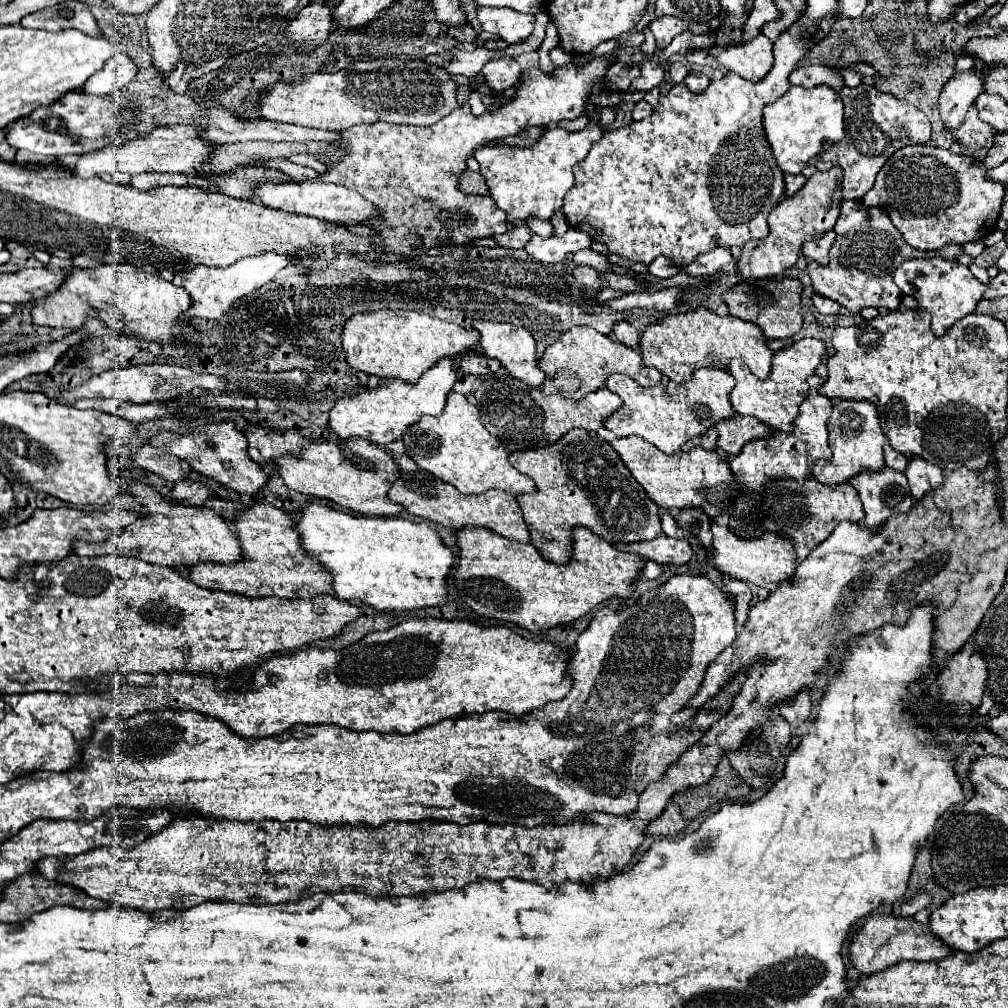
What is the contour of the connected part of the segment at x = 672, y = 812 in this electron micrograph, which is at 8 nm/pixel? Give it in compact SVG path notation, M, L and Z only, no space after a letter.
M669 804L665 808L665 812L653 820L647 828L647 832L655 838L661 838L661 836L675 836L679 832L685 830L685 820L681 818L681 812L679 812L679 806L675 804Z

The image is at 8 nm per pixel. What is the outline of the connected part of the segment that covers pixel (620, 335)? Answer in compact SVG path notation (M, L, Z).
M617 322L613 326L613 338L619 344L625 344L629 348L637 348L639 346L639 332L631 324L627 324L627 322Z

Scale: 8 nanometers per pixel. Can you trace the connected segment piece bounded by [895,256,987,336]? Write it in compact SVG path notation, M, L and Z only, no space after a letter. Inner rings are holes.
M913 258L901 262L901 266L895 270L895 284L901 288L903 294L915 296L921 310L927 310L933 320L931 328L937 336L945 336L945 332L961 318L971 314L977 306L977 302L983 298L987 286L981 284L967 266L961 262L949 262L943 258Z

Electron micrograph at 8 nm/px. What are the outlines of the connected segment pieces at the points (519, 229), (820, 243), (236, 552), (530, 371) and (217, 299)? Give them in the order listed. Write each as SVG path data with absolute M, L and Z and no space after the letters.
M521 224L521 226L515 226L515 228L511 228L511 230L507 230L505 234L499 234L499 236L493 236L495 238L495 242L499 244L499 246L505 246L505 248L523 248L525 246L525 242L531 238L531 230L525 226L525 224Z
M831 230L829 234L825 234L825 238L821 238L817 242L805 242L803 256L821 266L827 266L829 264L829 248L833 246L833 242L835 242L835 232Z
M133 482L129 486L129 494L149 508L151 514L141 516L135 524L127 526L125 532L117 538L109 538L109 542L101 544L87 544L77 542L75 554L97 558L97 556L131 556L145 560L149 564L169 566L175 570L193 568L199 562L215 562L215 564L235 564L241 560L241 544L231 524L227 524L217 512L209 508L193 508L193 506L173 506L169 496L157 494L151 486Z
M479 320L473 324L475 330L481 334L481 354L487 358L495 358L501 362L503 368L507 368L509 376L523 380L525 384L539 388L545 380L545 374L537 366L537 356L535 356L535 340L525 328L517 328L513 324L497 324L497 322L485 322Z
M261 254L257 258L241 258L239 262L235 262L229 268L223 268L223 270L199 266L189 274L175 274L173 282L177 286L183 286L193 298L193 306L189 308L191 318L215 320L215 318L221 318L237 300L251 294L253 290L267 284L269 280L273 280L277 276L277 272L281 272L287 264L295 264L295 258L281 256L281 254Z

